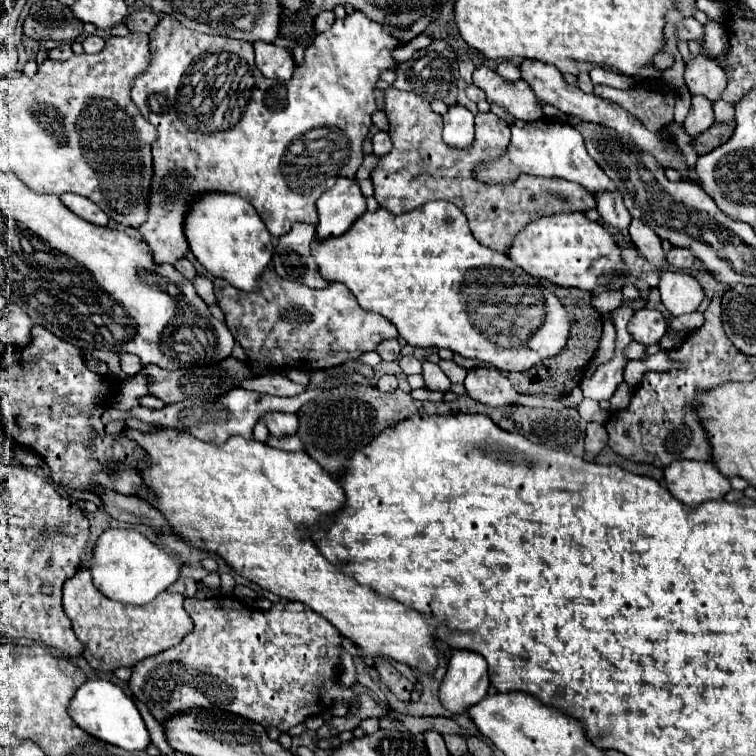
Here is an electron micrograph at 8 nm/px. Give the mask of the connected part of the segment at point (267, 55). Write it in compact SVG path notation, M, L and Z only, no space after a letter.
M256 42L254 52L256 52L256 66L266 78L276 78L276 80L292 78L296 64L292 54L286 48L276 44Z

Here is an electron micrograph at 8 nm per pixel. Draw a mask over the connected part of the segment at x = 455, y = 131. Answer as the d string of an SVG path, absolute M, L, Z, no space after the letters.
M450 106L444 114L442 140L452 148L464 148L474 142L474 116L464 106Z

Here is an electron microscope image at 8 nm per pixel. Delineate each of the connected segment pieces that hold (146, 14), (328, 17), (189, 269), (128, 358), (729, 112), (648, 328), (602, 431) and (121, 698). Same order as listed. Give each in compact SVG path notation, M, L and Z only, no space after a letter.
M138 10L138 12L132 12L124 24L128 26L130 32L152 32L154 26L160 22L160 16L156 12L150 12L150 10Z
M324 12L324 14L318 14L314 18L314 28L316 32L322 32L322 30L328 30L334 22L334 12Z
M182 258L180 262L176 262L174 266L176 266L176 270L178 270L178 272L182 272L182 274L184 274L184 278L186 278L186 280L190 280L190 282L198 276L198 274L196 274L196 268L194 268L186 258Z
M120 354L120 366L122 366L122 370L124 370L128 376L138 374L140 368L142 368L140 358L134 356L134 354Z
M724 100L714 102L714 124L734 124L734 104L728 104Z
M640 308L632 316L632 320L628 324L628 330L630 330L630 334L634 336L636 342L642 342L642 344L650 346L650 344L660 342L660 338L666 334L668 322L666 322L664 314L658 312L658 310Z
M588 424L586 428L586 438L584 438L584 444L586 444L586 454L590 456L596 456L608 442L608 434L606 434L606 428L602 424Z
M86 680L74 694L74 698L68 704L70 718L90 736L96 736L98 740L104 740L108 744L114 744L124 750L146 750L150 744L148 730L144 726L144 720L134 704L132 698L128 698L120 686L108 682L108 680Z

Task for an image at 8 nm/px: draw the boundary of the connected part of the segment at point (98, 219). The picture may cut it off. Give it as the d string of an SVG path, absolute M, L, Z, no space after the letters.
M62 194L60 196L62 204L72 210L74 214L78 214L80 218L84 218L86 222L92 222L92 224L98 224L98 226L106 226L108 224L108 216L94 204L90 202L88 198L84 196L76 196L76 194Z

